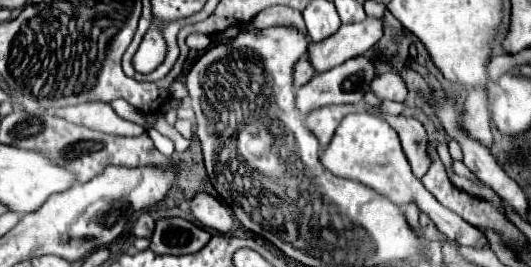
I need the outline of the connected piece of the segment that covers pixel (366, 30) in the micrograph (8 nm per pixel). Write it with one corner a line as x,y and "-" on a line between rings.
367,16
363,22
343,24
333,36
323,42
313,42
309,60
317,72
331,70
345,60
369,52
383,36
383,18

